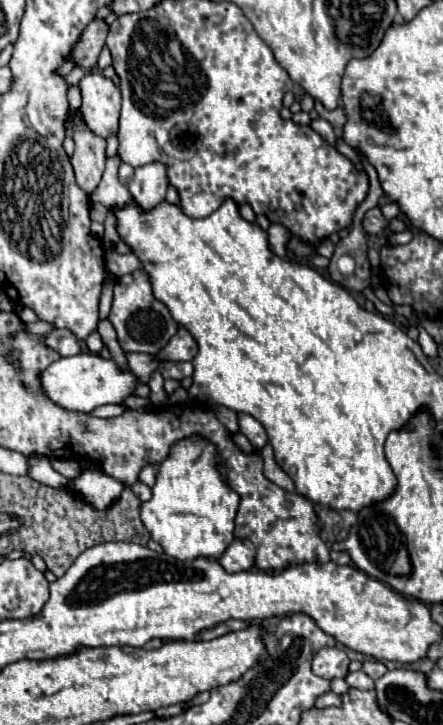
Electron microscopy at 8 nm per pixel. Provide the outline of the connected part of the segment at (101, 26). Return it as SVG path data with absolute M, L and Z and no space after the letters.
M94 19L94 23L90 23L90 27L86 27L86 31L82 33L82 39L78 41L78 47L74 49L74 61L78 63L78 67L90 69L98 63L98 55L106 45L106 37L108 37L110 25L104 19Z

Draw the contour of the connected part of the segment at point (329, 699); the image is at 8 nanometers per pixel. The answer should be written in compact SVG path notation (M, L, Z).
M332 691L325 693L322 699L318 699L318 703L314 703L316 709L326 709L326 707L340 707L342 705L341 695Z

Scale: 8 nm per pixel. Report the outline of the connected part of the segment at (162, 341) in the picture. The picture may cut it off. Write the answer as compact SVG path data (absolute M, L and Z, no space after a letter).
M138 269L134 273L128 273L116 279L114 303L112 303L112 311L108 319L112 321L118 333L118 343L126 353L158 355L178 331L178 323L172 319L168 307L154 297L150 277L144 269Z

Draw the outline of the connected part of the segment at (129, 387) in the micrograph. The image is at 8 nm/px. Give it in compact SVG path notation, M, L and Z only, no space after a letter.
M78 353L74 357L60 357L40 373L40 387L44 395L62 409L76 413L90 413L92 409L108 403L124 403L132 395L136 375L120 371L112 359L102 359L94 353Z

